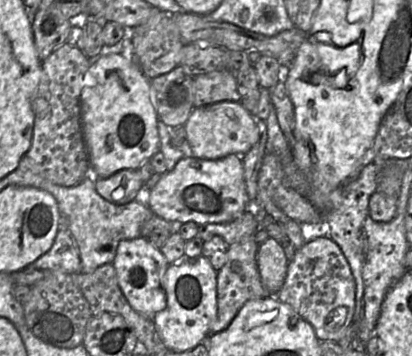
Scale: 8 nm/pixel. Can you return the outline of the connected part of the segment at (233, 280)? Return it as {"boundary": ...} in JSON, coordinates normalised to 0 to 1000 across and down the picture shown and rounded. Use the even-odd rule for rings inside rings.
{"boundary":[[[619,660],[590,669],[561,688],[553,702],[553,728],[527,764],[527,896],[512,916],[510,938],[524,938],[551,924],[587,862],[609,843],[631,843],[658,834],[660,826],[641,806],[624,742],[629,685]]]}

